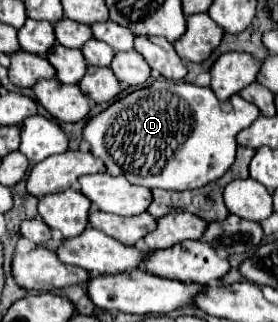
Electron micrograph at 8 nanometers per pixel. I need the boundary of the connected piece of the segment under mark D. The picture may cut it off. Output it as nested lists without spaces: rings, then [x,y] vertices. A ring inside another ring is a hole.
[[[158,79],[152,85],[118,99],[106,111],[90,117],[82,129],[82,137],[90,143],[90,153],[104,161],[104,167],[110,175],[124,175],[130,183],[144,185],[148,189],[158,187],[186,191],[204,187],[210,181],[220,179],[228,171],[228,167],[234,163],[238,131],[252,125],[258,115],[258,107],[242,99],[240,95],[232,95],[226,101],[218,101],[210,87]]]

